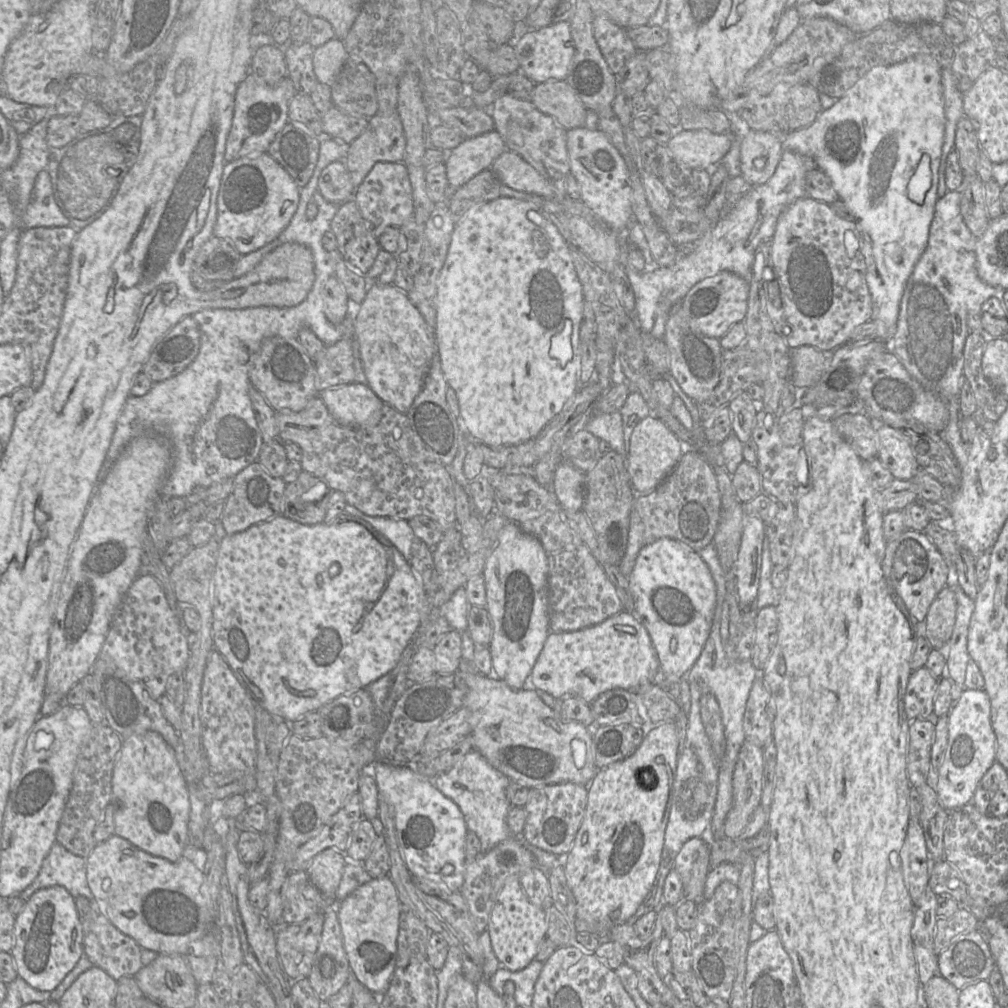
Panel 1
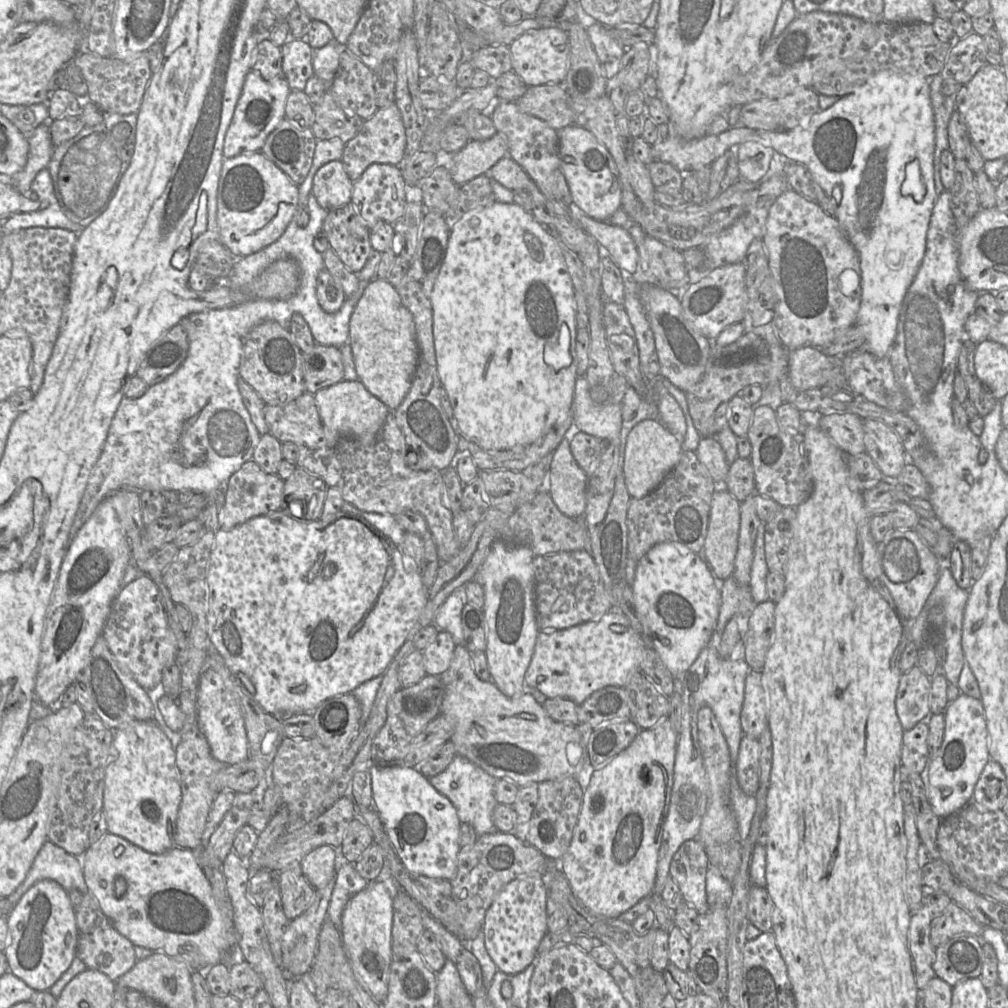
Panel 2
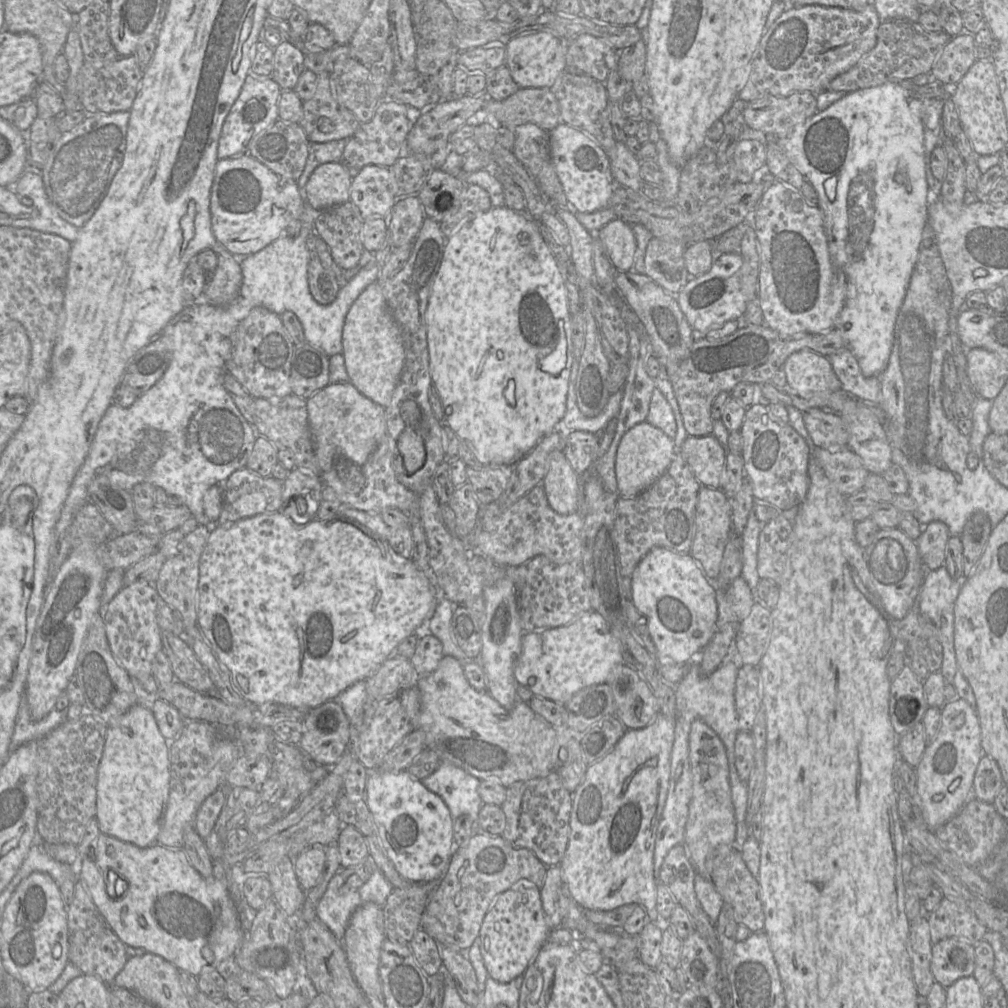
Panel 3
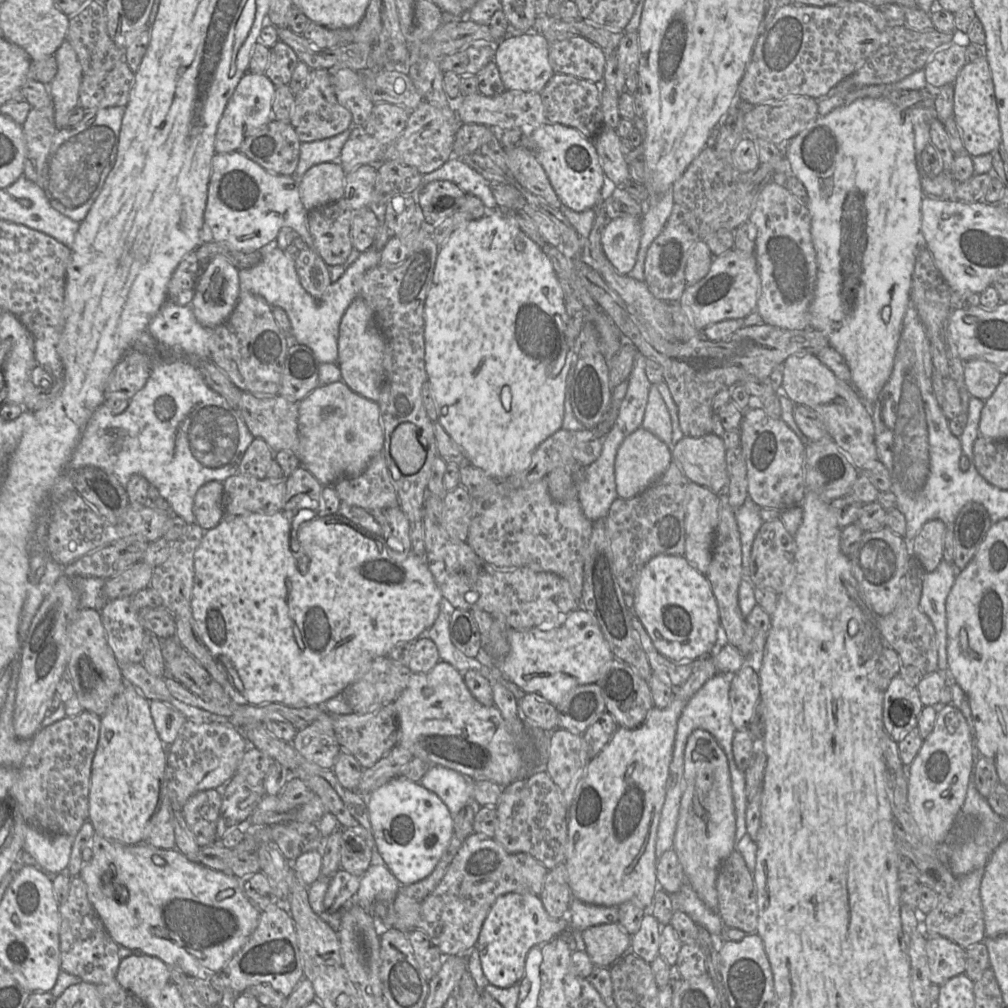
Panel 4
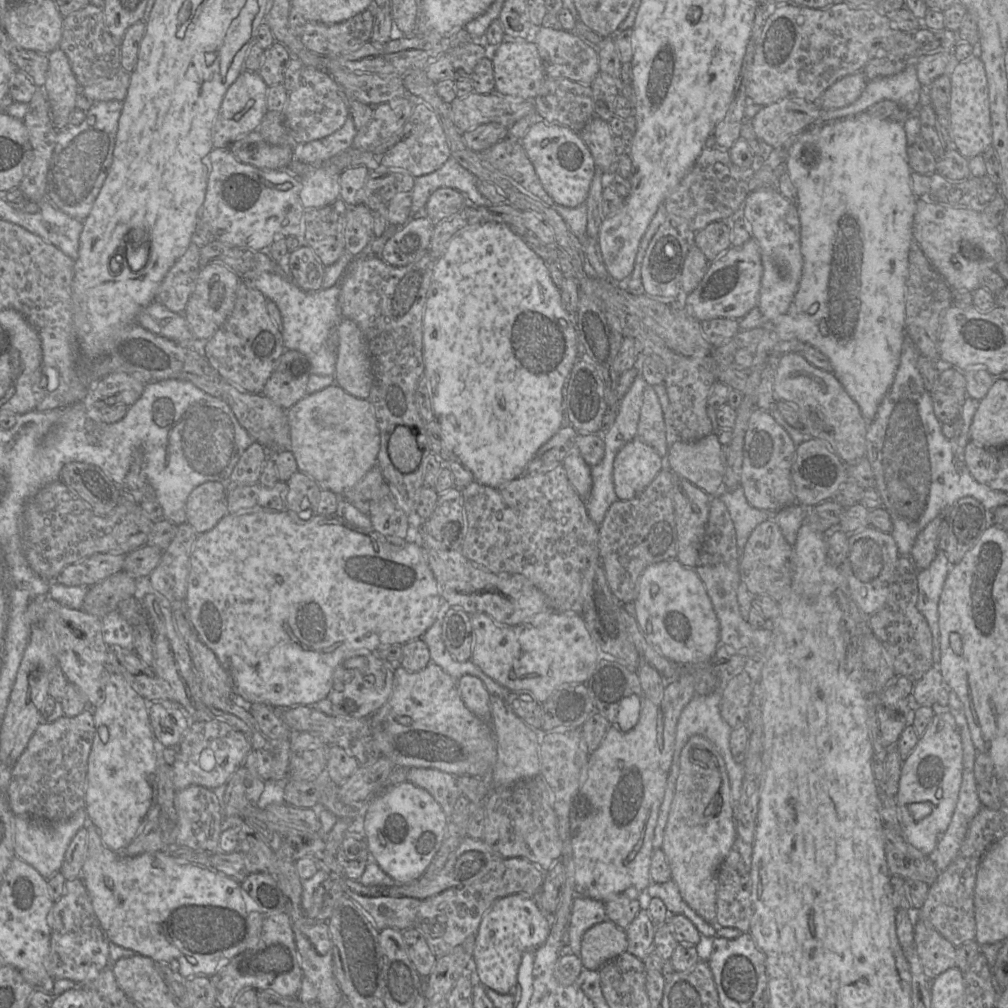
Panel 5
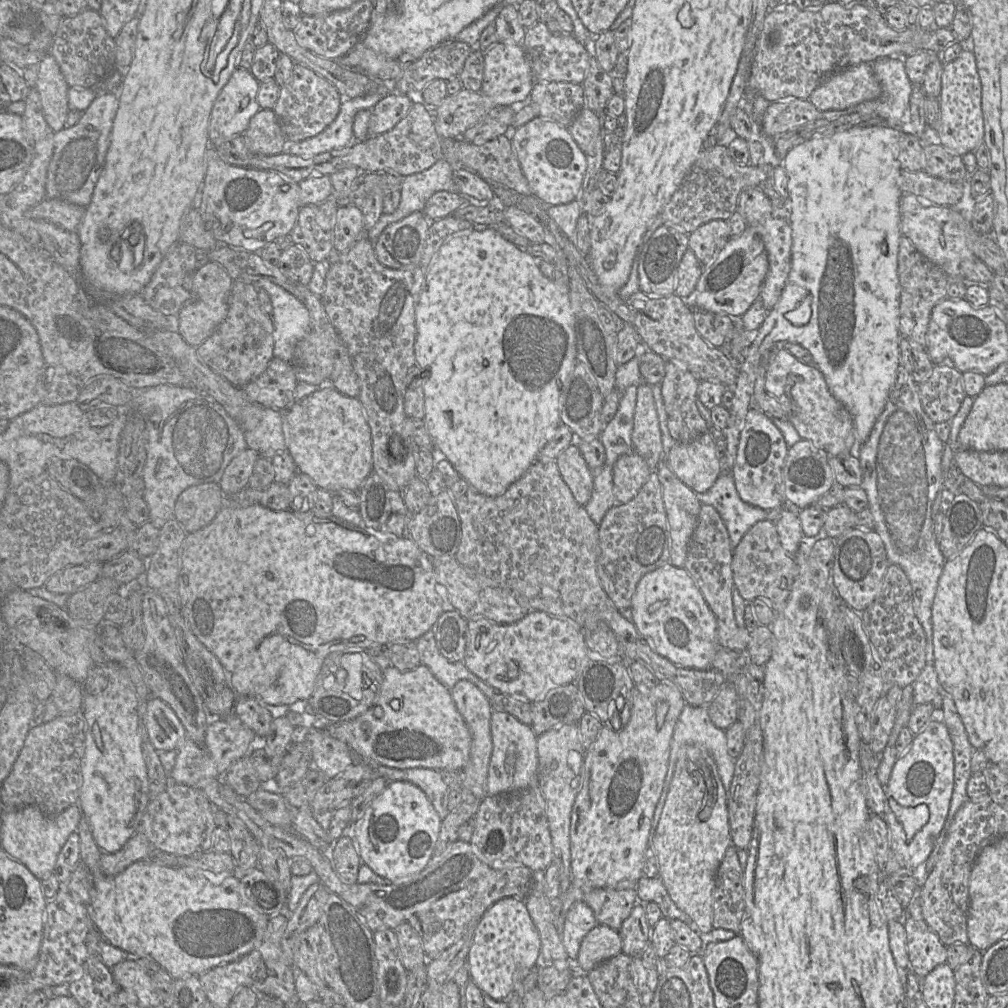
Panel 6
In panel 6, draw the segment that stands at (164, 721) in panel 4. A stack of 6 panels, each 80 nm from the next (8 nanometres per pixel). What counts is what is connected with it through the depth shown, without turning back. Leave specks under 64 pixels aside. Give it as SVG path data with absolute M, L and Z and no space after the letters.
M156 697L146 702L144 725L155 750L177 750L186 741L186 731L172 708Z

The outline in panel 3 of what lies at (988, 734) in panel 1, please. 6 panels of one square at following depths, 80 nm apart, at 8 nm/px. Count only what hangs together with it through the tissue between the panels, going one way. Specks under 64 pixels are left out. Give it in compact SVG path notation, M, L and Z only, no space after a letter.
M965 700L945 701L941 709L941 725L937 737L926 746L915 768L917 793L924 823L935 831L954 817L970 798L974 776L984 751L976 708Z

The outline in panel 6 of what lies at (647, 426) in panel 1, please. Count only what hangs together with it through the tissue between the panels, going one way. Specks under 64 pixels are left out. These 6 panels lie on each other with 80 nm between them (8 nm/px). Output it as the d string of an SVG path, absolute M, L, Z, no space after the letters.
M637 452L622 455L613 466L613 492L616 503L632 500L653 471Z

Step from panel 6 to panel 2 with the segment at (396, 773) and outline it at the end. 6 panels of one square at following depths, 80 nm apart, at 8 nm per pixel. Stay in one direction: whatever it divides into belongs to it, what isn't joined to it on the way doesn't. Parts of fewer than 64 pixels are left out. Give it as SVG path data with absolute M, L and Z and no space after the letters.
M457 755L442 773L429 778L432 786L454 805L461 823L470 824L478 836L496 831L492 820L493 810L498 804L494 797L496 780L460 755Z

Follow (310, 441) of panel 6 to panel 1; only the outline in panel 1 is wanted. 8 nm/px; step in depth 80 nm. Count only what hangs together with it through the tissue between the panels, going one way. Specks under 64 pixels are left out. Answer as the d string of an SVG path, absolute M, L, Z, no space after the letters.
M352 382L336 385L319 392L331 416L347 427L359 427L366 423L384 403L365 384Z

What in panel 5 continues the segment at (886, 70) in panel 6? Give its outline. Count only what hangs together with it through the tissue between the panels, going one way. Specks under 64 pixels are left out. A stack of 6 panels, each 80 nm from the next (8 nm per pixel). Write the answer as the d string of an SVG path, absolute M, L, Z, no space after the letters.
M908 66L893 76L879 77L868 81L860 97L846 107L820 109L819 121L832 122L855 116L882 100L891 100L908 113L914 113L919 107L921 88L916 66Z

